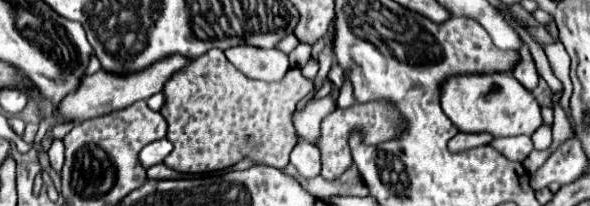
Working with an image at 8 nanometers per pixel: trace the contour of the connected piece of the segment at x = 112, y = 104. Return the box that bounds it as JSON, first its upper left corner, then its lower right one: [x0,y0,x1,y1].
[57,56,191,120]

